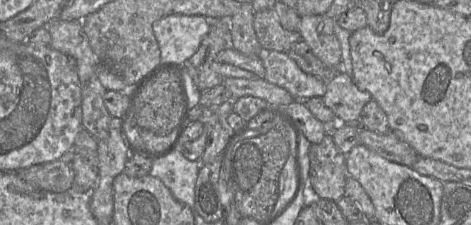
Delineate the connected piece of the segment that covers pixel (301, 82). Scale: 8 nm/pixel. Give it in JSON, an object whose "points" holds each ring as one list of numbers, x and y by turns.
{"points":[[264,51,264,79,287,90,295,101,306,101,312,97,323,97,327,83,302,71,287,53]]}

